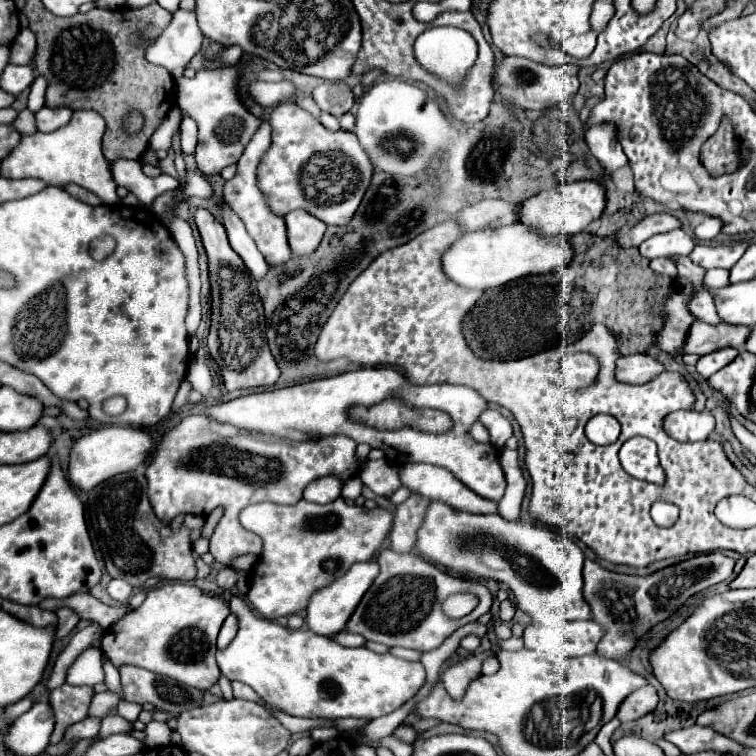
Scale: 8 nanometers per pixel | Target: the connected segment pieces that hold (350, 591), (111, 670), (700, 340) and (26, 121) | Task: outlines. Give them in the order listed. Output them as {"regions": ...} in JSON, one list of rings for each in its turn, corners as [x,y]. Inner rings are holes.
{"regions":[[[[377,561],[357,563],[357,565],[349,567],[349,573],[345,573],[345,577],[339,577],[337,581],[333,581],[333,585],[327,585],[325,589],[319,589],[309,599],[309,605],[307,605],[309,629],[317,635],[335,635],[335,633],[343,631],[345,623],[349,621],[349,615],[353,615],[355,607],[359,605],[361,597],[365,595],[365,591],[369,589],[369,585],[377,577],[377,573],[379,573]]],[[[103,657],[103,669],[105,669],[105,685],[107,685],[107,691],[117,693],[117,695],[119,695],[119,699],[123,699],[123,695],[121,695],[119,671],[111,665],[111,661],[107,661],[107,657]]],[[[695,321],[689,329],[689,337],[683,347],[683,355],[685,353],[707,355],[723,347],[735,347],[741,351],[745,347],[745,341],[751,329],[753,327],[745,327],[745,325],[729,325],[729,323],[709,325],[703,321]]],[[[23,109],[19,113],[19,117],[15,119],[15,129],[21,133],[21,135],[33,135],[37,131],[37,123],[35,123],[35,115],[29,111],[29,109]]]]}

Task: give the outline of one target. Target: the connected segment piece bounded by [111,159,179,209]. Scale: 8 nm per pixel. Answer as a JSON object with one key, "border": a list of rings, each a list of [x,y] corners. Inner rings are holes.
{"border":[[[119,159],[111,165],[111,171],[113,171],[113,179],[117,181],[117,185],[123,185],[127,191],[131,191],[145,209],[151,209],[153,201],[159,195],[163,195],[165,191],[175,189],[179,185],[177,179],[163,175],[163,173],[159,177],[147,177],[141,171],[139,161]]]}

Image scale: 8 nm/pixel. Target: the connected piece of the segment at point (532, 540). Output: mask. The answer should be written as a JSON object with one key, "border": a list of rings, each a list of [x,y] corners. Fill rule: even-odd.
{"border":[[[431,501],[425,523],[417,533],[417,551],[431,563],[451,569],[453,575],[495,579],[511,587],[517,607],[535,621],[591,619],[583,599],[583,551],[565,535],[527,521],[505,521],[495,515],[469,515]]]}

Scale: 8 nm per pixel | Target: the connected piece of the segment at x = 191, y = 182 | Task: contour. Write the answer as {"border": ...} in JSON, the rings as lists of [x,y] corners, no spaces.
{"border":[[[187,171],[187,183],[183,187],[183,199],[189,199],[193,195],[197,195],[201,199],[211,199],[213,197],[213,189],[211,189],[209,181],[205,181],[203,175]]]}

